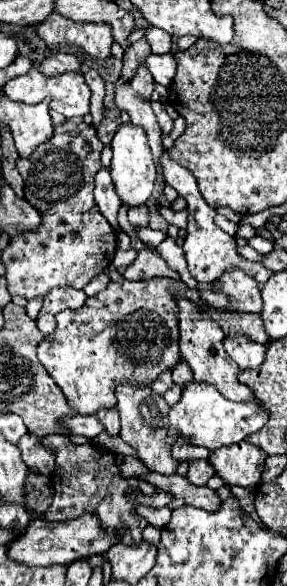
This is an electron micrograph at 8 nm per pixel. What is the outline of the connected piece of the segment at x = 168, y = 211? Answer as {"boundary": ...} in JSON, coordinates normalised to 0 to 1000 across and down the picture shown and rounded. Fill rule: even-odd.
{"boundary":[[[554,352],[554,360],[568,372],[599,384],[617,386],[627,391],[645,391],[652,387],[655,379],[655,362],[652,357],[631,362],[610,362],[596,355],[575,355],[568,352]]]}

